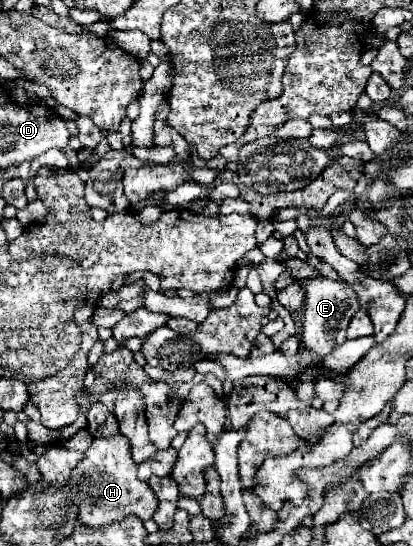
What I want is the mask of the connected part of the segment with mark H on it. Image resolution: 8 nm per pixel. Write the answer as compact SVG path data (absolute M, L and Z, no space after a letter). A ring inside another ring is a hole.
M116 434L108 438L96 438L86 450L86 458L74 468L72 476L72 486L76 486L78 520L94 528L112 524L130 514L138 516L142 522L150 520L158 500L148 482L138 480L136 470L138 466L130 456L130 444L126 436Z

